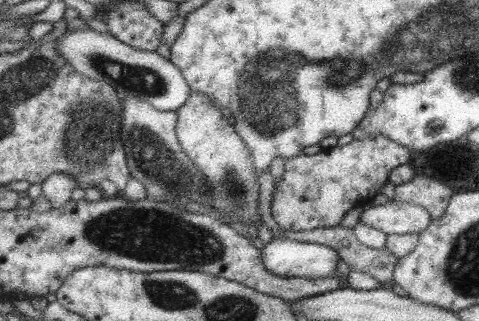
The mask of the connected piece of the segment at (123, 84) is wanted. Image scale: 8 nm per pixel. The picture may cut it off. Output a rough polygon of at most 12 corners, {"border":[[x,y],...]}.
{"border":[[89,28],[55,32],[74,72],[120,98],[176,112],[177,66]]}

